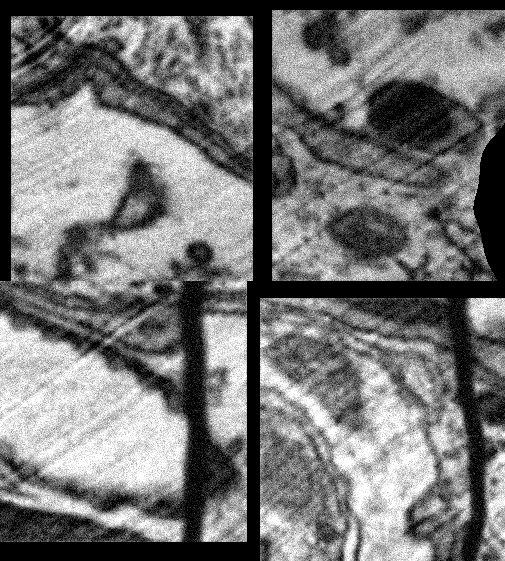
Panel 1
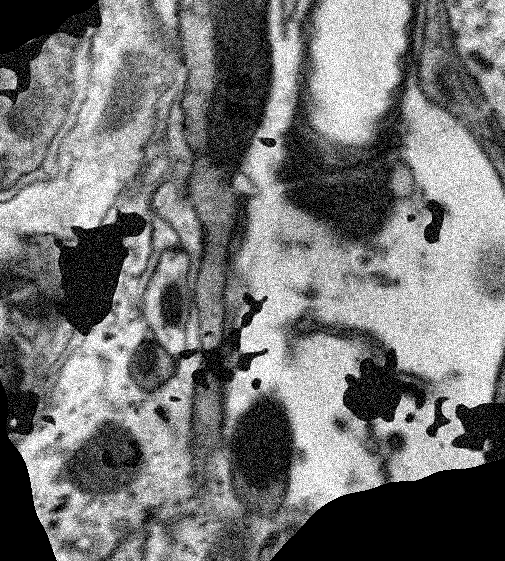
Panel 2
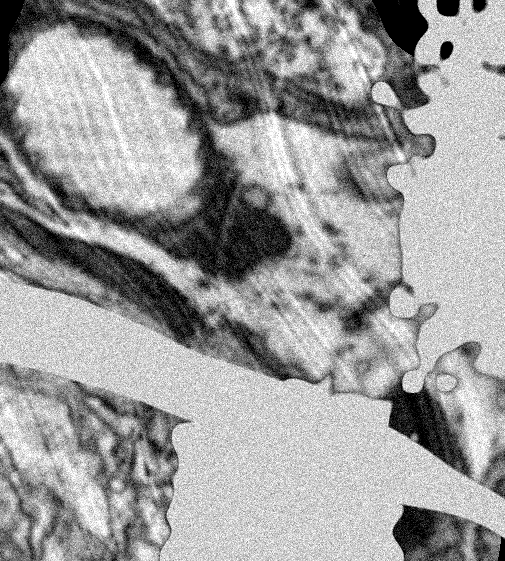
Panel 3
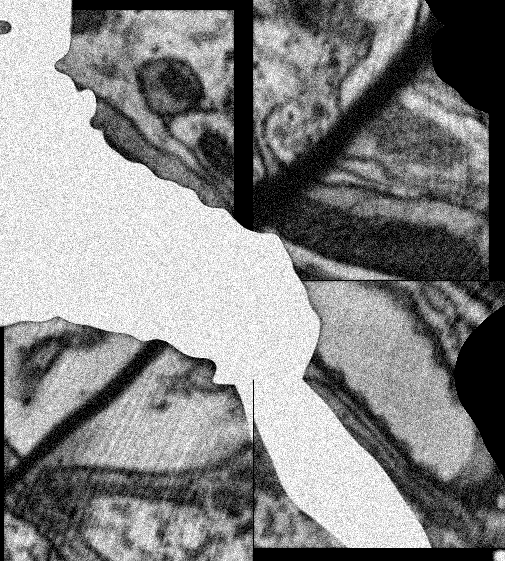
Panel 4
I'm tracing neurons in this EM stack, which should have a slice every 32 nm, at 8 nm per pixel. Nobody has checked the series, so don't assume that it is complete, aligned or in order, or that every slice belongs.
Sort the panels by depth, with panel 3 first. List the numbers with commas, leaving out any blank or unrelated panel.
3, 2, 4, 1

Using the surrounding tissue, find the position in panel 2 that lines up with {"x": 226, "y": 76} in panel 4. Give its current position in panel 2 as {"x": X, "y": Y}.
{"x": 122, "y": 329}

